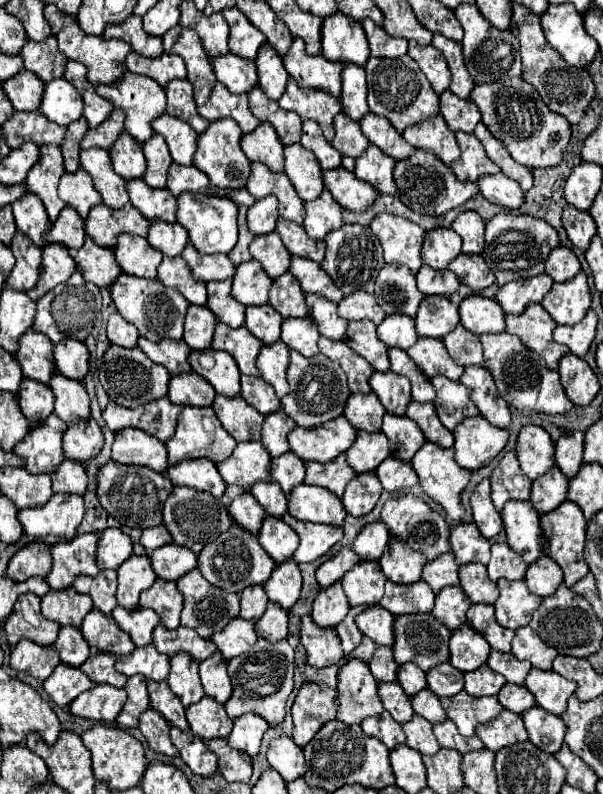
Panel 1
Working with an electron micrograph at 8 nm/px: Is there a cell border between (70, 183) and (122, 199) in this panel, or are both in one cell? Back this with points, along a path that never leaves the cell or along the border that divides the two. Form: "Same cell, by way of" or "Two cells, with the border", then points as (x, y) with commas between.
Two cells, with the border (80, 167), (84, 171), (87, 171), (88, 175), (91, 175), (95, 190), (97, 190), (97, 192), (99, 192), (99, 194), (102, 196), (103, 203)

